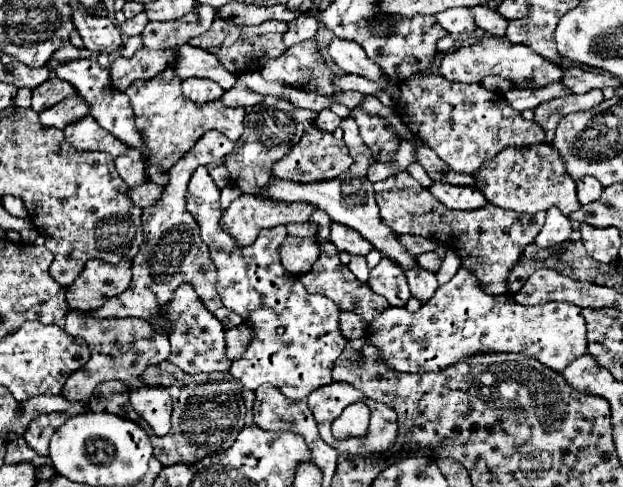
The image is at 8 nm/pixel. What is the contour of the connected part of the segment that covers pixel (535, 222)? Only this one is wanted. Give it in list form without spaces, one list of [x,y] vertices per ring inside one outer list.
[[[407,171],[395,173],[385,181],[375,183],[375,201],[381,209],[381,219],[389,227],[393,227],[395,233],[411,233],[445,243],[445,247],[457,251],[463,267],[473,269],[473,273],[483,283],[483,289],[493,295],[507,293],[505,279],[511,267],[519,261],[523,249],[535,241],[545,223],[545,211],[539,211],[535,215],[519,215],[517,211],[493,207],[491,203],[475,211],[447,209]]]

